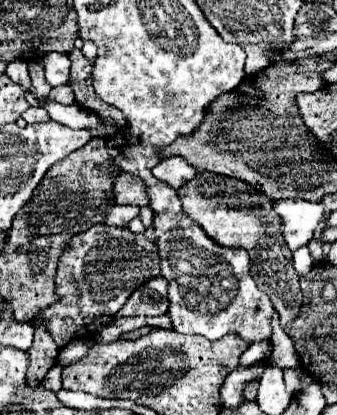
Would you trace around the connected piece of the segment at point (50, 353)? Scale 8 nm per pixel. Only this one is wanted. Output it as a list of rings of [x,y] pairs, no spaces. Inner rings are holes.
[[[39,318],[39,328],[35,330],[35,340],[33,346],[29,350],[29,370],[27,370],[27,382],[31,386],[39,386],[43,376],[47,374],[47,370],[51,366],[57,364],[57,354],[59,354],[59,346],[55,344],[53,336],[47,330],[47,324],[43,318]]]

